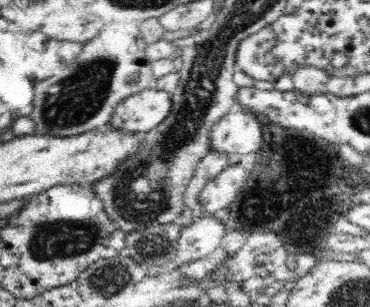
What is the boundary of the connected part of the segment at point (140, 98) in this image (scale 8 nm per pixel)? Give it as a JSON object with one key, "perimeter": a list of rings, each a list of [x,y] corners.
{"perimeter":[[[144,89],[126,97],[110,119],[110,125],[131,133],[141,133],[155,129],[171,113],[172,94],[162,89]]]}

